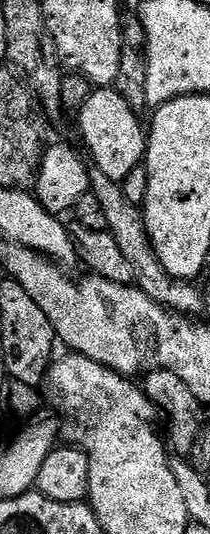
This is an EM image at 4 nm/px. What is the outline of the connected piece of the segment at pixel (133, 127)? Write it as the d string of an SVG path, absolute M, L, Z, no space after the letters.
M112 86L96 88L86 98L78 110L80 132L84 135L84 144L88 147L87 155L92 155L91 163L95 171L106 174L106 178L123 182L130 178L134 166L144 163L144 153L148 151L148 137L145 125L140 125L141 117L130 108L125 98Z

